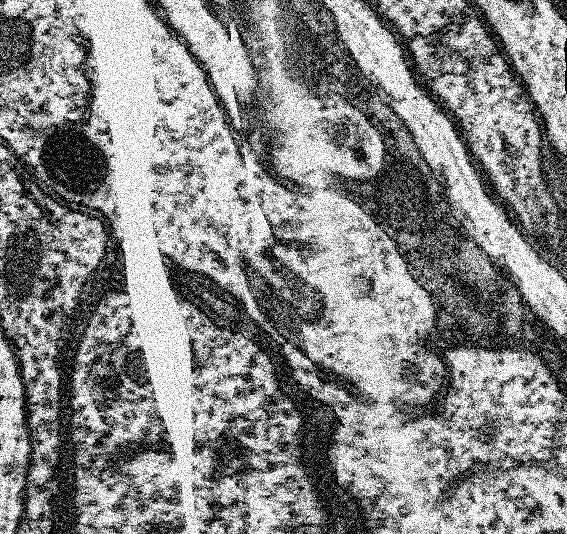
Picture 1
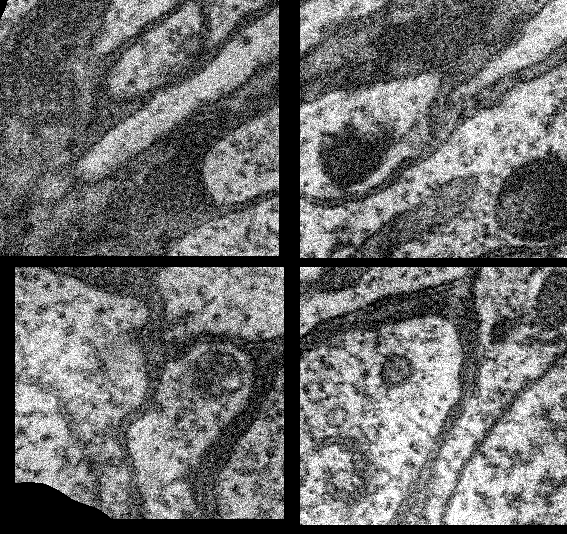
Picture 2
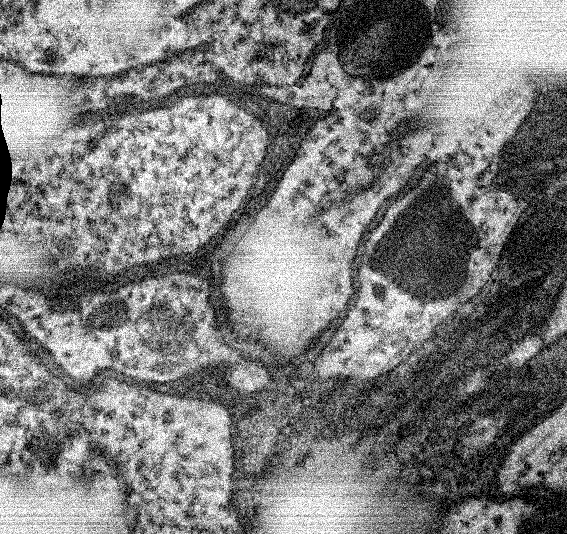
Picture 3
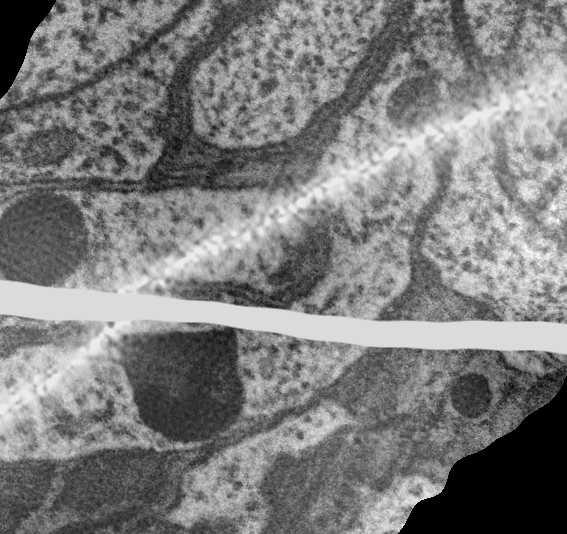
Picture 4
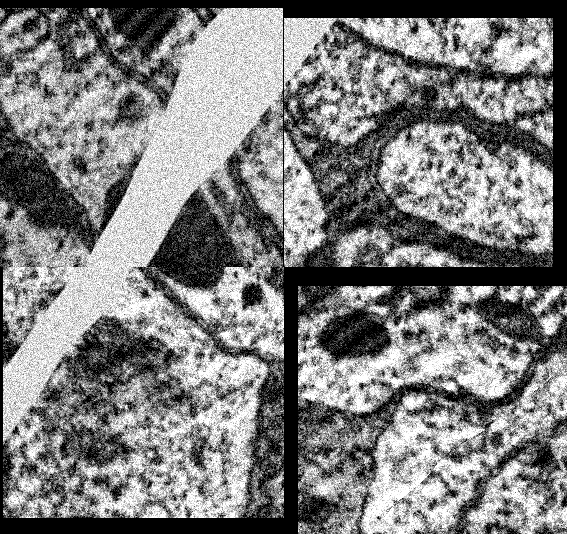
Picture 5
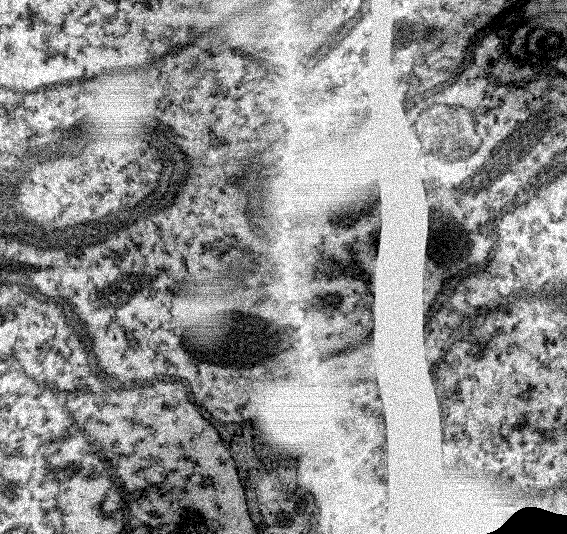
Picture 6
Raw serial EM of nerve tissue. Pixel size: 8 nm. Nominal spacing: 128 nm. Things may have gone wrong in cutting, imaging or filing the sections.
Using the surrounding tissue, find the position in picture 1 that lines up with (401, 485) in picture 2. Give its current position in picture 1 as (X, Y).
(85, 482)

